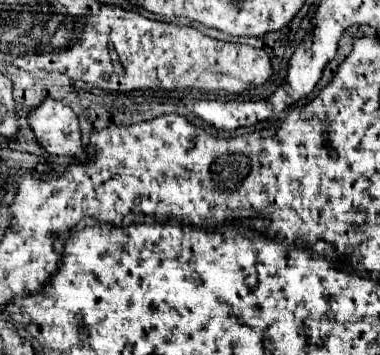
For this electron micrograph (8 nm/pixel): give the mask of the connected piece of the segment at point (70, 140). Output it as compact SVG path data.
M43 100L41 106L37 106L31 114L29 114L29 124L35 132L35 138L37 142L49 152L49 154L55 154L55 156L71 156L71 158L77 158L77 160L87 160L87 152L81 144L81 126L79 126L79 120L77 120L77 114L65 106L63 102L59 100Z

